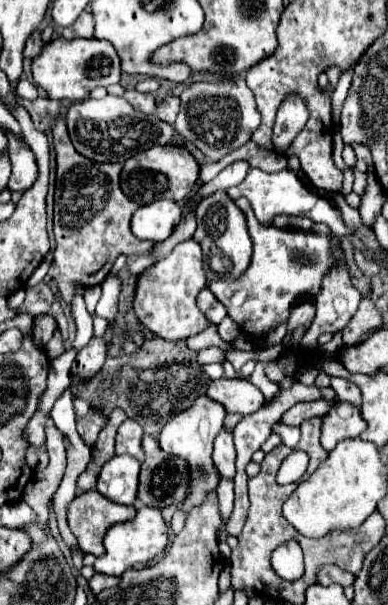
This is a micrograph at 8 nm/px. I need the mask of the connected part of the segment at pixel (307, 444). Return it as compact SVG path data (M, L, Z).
M312 417L312 419L306 419L302 425L300 425L300 431L302 431L302 437L298 441L298 445L294 449L300 449L300 451L306 451L309 456L309 465L300 481L307 480L316 467L328 457L328 451L322 449L320 445L320 417Z

